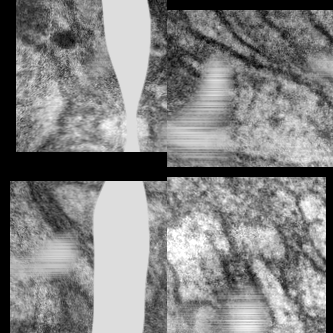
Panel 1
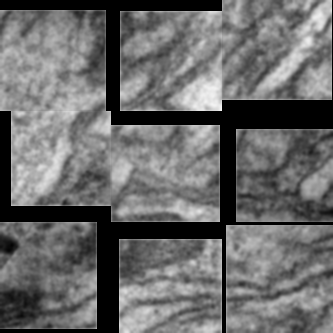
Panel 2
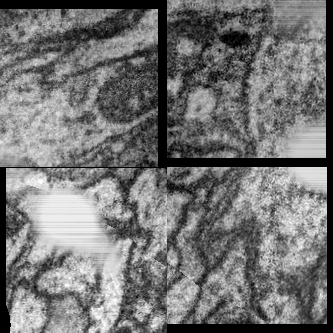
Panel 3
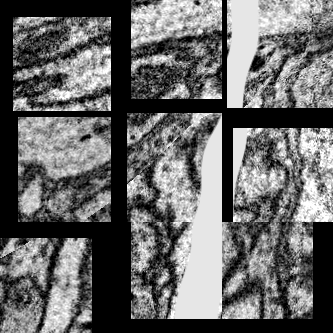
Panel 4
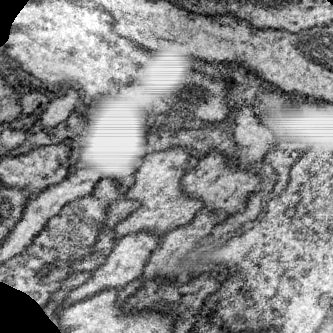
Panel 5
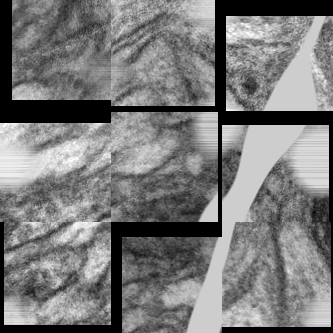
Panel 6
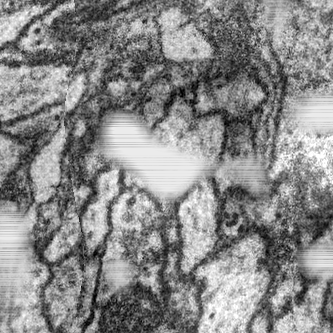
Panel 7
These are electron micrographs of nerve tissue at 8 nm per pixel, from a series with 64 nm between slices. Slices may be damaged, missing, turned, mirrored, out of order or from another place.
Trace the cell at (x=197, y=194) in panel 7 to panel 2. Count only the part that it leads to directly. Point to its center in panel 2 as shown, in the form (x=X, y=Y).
(x=234, y=14)

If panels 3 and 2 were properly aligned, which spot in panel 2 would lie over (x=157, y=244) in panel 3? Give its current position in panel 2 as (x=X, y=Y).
(x=216, y=84)

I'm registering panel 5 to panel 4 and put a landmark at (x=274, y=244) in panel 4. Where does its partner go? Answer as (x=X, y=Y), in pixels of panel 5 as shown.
(x=193, y=303)

